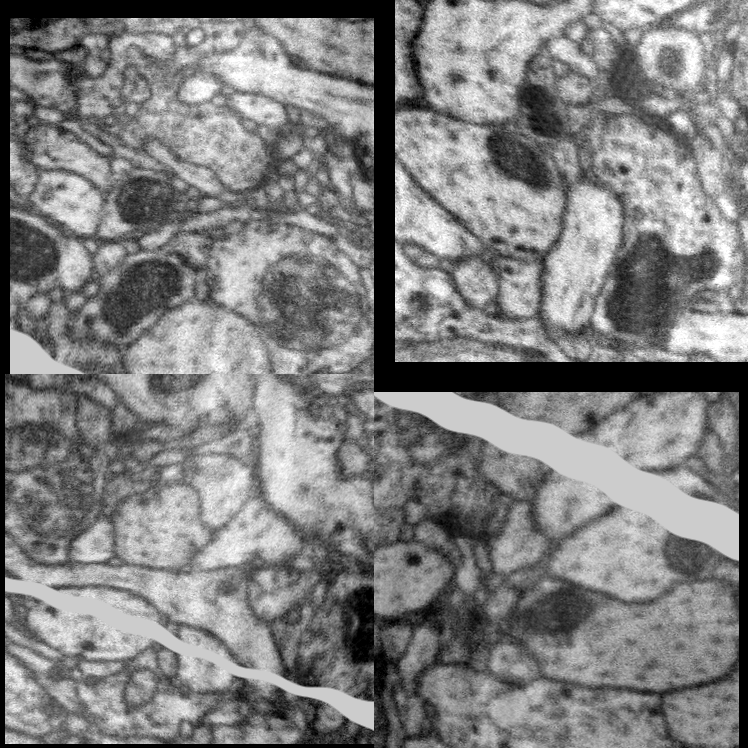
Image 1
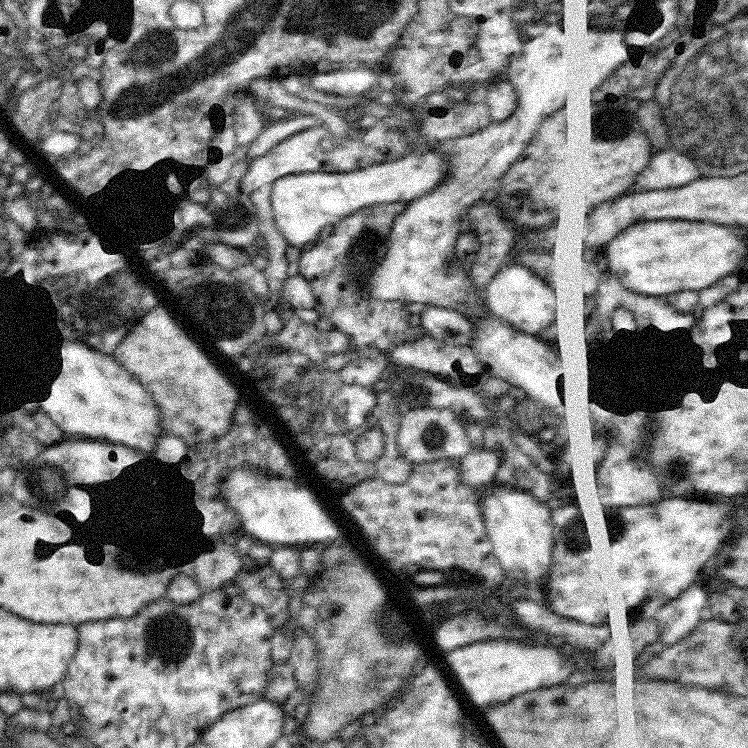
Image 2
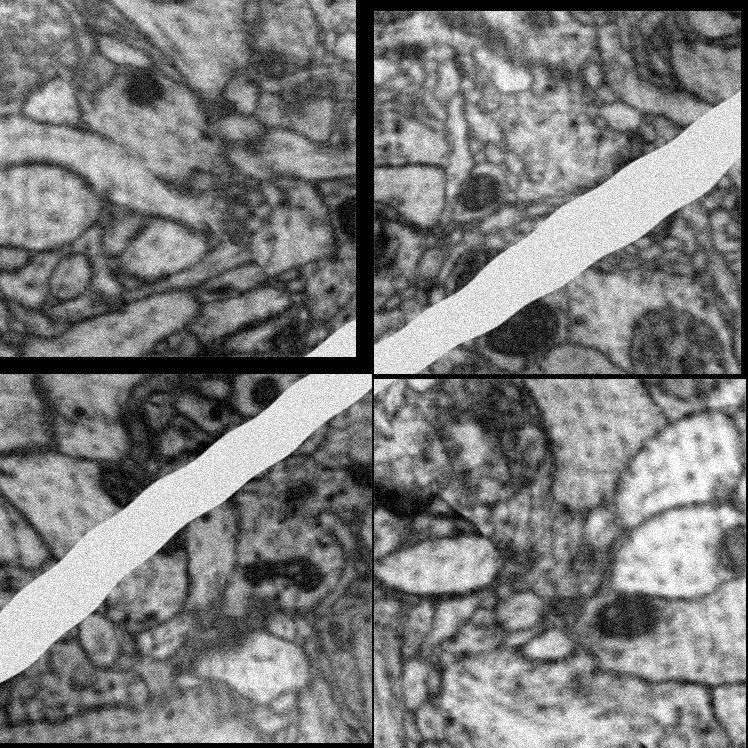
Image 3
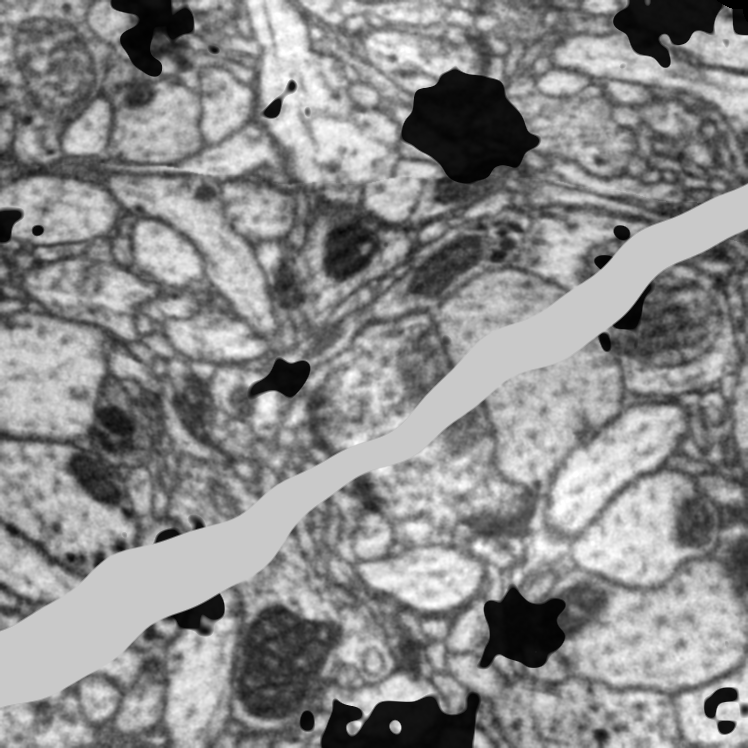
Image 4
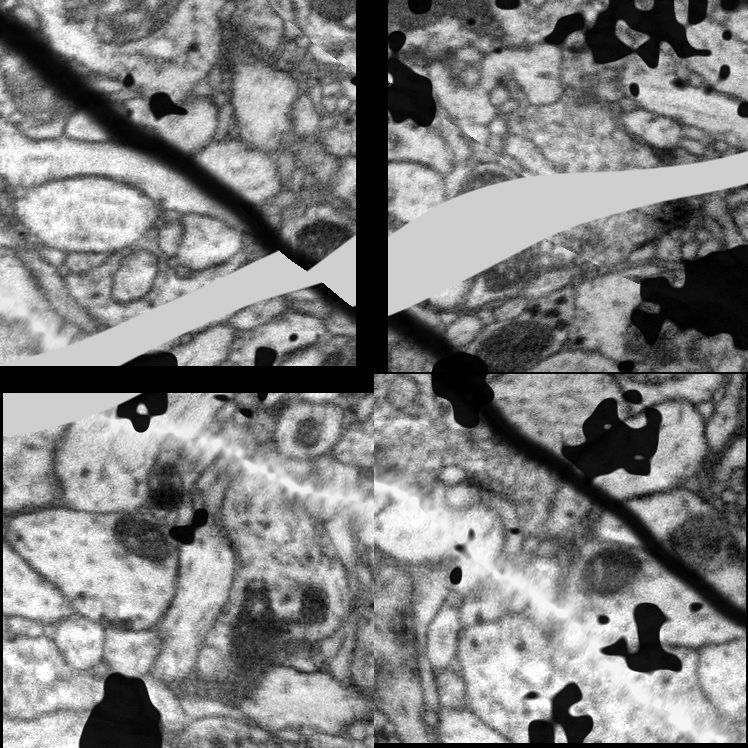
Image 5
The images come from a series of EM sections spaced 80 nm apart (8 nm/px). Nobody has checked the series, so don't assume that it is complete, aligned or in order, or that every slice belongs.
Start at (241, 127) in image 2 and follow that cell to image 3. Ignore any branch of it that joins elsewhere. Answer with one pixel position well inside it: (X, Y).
(448, 79)

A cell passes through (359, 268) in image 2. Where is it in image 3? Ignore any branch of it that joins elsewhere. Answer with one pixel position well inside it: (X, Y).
(378, 260)

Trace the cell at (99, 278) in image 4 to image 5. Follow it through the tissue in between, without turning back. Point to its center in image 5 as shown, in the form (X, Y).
(93, 288)

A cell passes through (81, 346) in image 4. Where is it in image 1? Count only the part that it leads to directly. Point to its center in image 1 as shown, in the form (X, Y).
(469, 53)

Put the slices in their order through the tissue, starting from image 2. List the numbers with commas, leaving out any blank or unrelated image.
2, 3, 5, 1, 4

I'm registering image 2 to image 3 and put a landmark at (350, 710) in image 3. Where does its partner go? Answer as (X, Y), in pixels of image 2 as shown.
(390, 688)

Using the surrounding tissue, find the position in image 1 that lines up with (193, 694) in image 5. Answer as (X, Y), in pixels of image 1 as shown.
(593, 328)

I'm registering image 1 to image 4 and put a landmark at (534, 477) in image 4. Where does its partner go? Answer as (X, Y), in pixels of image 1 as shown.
(504, 481)

